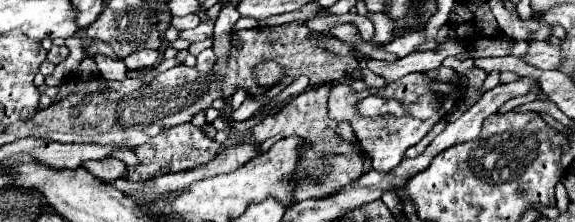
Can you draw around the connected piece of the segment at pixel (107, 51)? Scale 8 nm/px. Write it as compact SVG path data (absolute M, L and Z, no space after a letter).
M93 40L93 42L89 44L89 48L87 48L87 56L89 56L89 58L95 58L97 54L103 54L103 56L109 56L109 58L117 58L115 52L109 48L109 44L99 42L99 40Z

